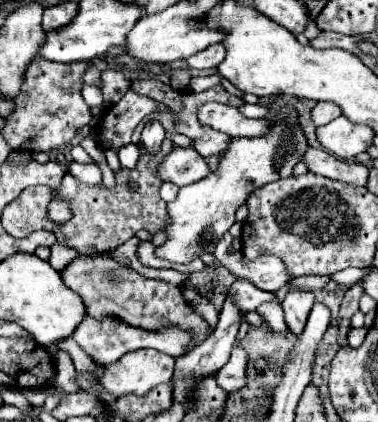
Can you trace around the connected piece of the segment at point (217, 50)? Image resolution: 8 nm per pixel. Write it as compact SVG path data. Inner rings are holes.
M216 43L216 45L206 47L204 51L188 57L186 63L192 69L212 69L212 67L218 67L220 65L220 61L224 59L224 55L226 55L224 45L222 43Z

